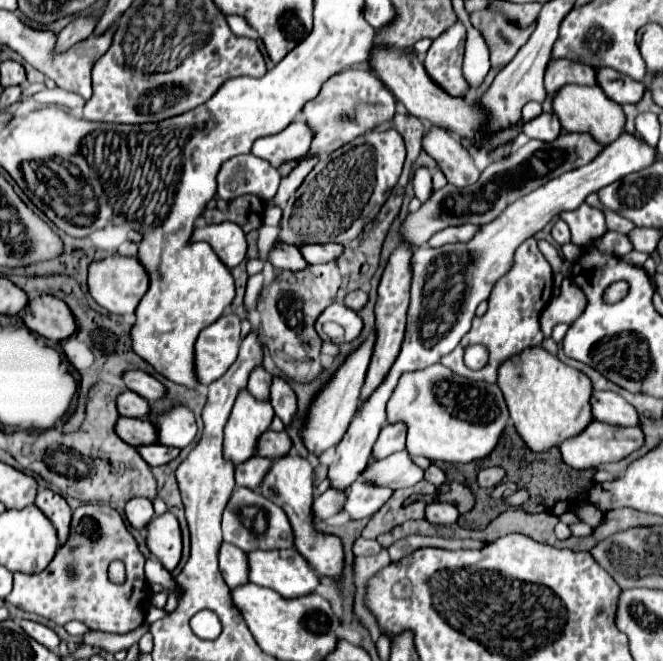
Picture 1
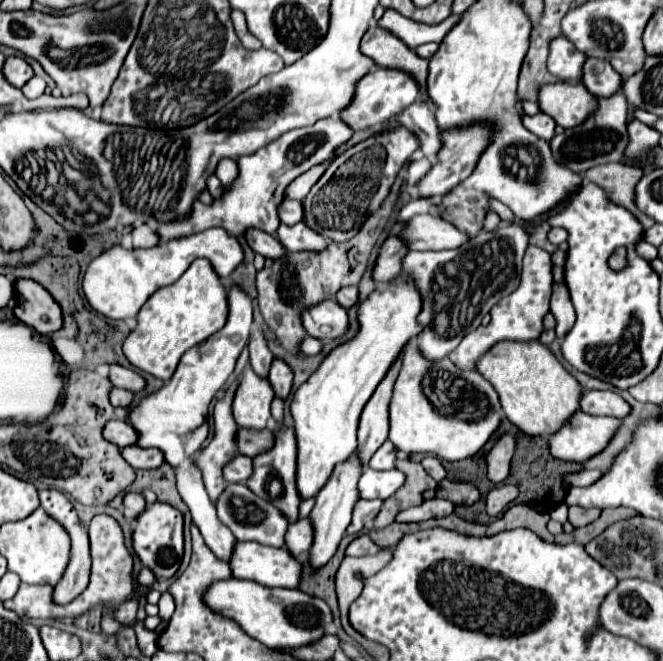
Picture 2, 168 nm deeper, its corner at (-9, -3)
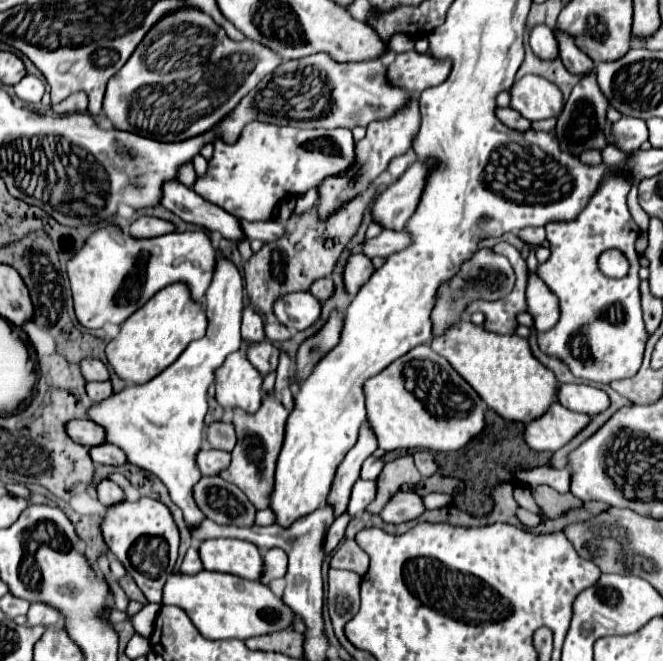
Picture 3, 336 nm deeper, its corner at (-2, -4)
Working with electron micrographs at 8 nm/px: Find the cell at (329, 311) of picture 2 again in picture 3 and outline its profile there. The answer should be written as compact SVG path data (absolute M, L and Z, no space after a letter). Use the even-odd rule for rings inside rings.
M291 292L275 300L273 314L289 330L305 330L319 318L321 304L311 292Z

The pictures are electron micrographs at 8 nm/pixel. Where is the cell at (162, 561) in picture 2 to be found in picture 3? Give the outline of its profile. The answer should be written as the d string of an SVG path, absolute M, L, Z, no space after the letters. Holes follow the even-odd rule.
M139 498L137 502L123 500L107 508L107 514L101 522L101 534L109 552L133 576L147 602L161 604L163 586L169 574L175 570L179 546L179 530L171 518L169 508L153 498Z

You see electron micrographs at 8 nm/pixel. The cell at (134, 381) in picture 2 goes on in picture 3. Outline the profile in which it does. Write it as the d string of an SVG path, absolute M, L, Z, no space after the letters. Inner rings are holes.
M83 358L81 360L81 374L85 380L109 380L107 366L97 358Z

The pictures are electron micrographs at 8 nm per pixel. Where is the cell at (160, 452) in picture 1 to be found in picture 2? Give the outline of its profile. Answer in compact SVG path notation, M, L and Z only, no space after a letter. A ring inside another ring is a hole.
M132 445L122 453L134 469L158 469L164 463L164 453L160 449L142 449L138 445Z

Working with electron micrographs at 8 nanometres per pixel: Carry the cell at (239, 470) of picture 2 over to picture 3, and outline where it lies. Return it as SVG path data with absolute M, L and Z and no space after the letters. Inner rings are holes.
M199 450L195 462L203 476L211 476L227 468L227 462L231 462L231 454L223 450Z

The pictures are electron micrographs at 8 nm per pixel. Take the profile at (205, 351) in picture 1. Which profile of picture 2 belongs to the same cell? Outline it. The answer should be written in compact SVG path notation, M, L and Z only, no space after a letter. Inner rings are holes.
M230 287L228 289L228 303L230 303L230 311L228 311L226 325L220 331L216 331L212 337L208 337L204 343L188 349L182 355L180 365L178 365L174 377L166 383L166 387L148 395L146 399L142 399L130 413L130 423L134 427L138 427L138 431L140 431L138 447L156 447L156 449L164 451L166 463L170 463L176 469L178 491L180 491L184 503L190 507L192 521L198 525L198 529L200 529L206 545L212 549L212 553L226 563L230 563L230 559L232 559L236 539L232 537L230 529L226 529L226 525L222 525L218 521L216 507L208 501L210 497L204 489L200 471L194 467L194 459L196 459L204 439L208 437L208 425L206 425L208 405L210 405L212 397L216 395L216 391L222 389L222 385L232 375L234 365L236 365L244 345L248 343L250 329L252 329L250 297L242 289Z

